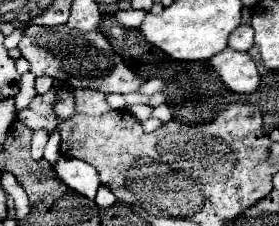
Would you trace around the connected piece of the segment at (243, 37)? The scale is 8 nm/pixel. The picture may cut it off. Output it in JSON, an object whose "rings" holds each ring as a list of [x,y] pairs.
{"rings":[[[250,24],[238,26],[228,38],[228,46],[238,52],[248,52],[252,48],[252,44],[254,44],[254,30]]]}

